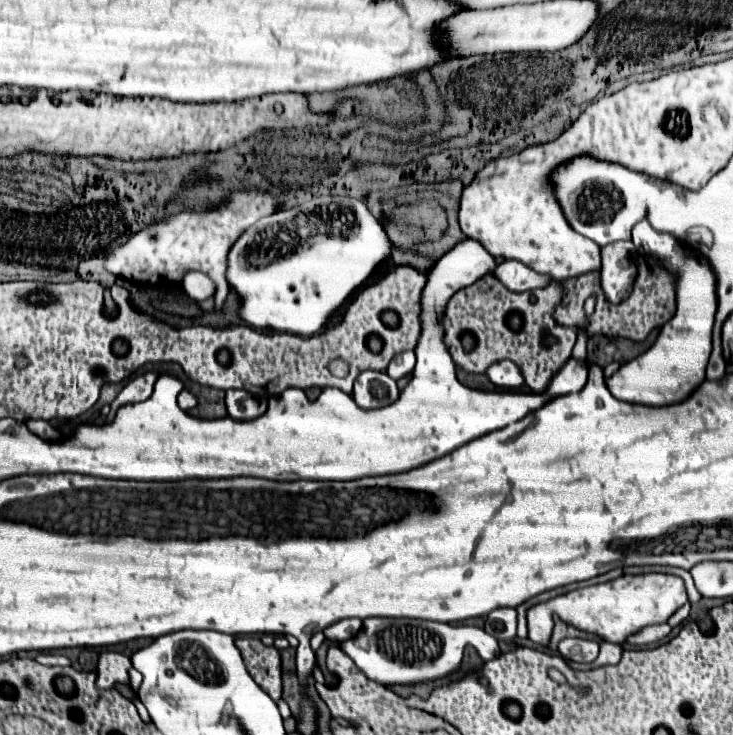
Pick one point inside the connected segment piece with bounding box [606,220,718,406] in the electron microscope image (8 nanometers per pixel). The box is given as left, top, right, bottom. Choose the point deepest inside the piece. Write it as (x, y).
(675, 366)

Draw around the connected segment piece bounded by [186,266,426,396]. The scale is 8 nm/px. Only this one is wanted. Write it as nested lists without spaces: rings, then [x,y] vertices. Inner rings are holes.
[[[410,266],[392,268],[384,278],[360,290],[346,308],[344,320],[312,338],[294,334],[264,334],[248,326],[232,326],[226,330],[210,328],[210,332],[198,332],[198,340],[202,340],[202,336],[210,336],[210,344],[194,344],[194,348],[190,348],[190,372],[186,372],[186,376],[220,390],[242,388],[252,396],[280,394],[286,388],[306,390],[312,386],[334,386],[352,394],[352,384],[360,372],[386,370],[386,360],[392,360],[398,352],[402,352],[402,348],[416,348],[420,334],[420,294],[424,284],[426,274],[418,274],[418,270]],[[372,336],[380,338],[380,352],[370,350],[368,340]],[[330,352],[334,352],[334,358],[342,358],[350,364],[350,374],[346,378],[334,378],[330,374]]]

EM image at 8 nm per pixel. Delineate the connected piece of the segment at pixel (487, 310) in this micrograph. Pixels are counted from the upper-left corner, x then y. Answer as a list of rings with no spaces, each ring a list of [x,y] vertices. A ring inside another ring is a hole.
[[[492,274],[456,292],[456,296],[448,302],[444,316],[446,346],[452,360],[456,366],[472,374],[482,374],[488,370],[488,366],[504,358],[512,360],[520,366],[526,386],[530,386],[532,392],[546,392],[550,376],[554,376],[554,372],[566,364],[576,344],[574,328],[562,328],[552,318],[562,292],[564,288],[554,280],[548,288],[516,294],[500,284],[500,280],[496,280]],[[466,342],[472,346],[470,350],[466,350]]]

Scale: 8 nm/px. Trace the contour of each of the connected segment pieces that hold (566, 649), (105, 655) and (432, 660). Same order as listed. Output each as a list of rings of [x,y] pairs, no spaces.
[[[564,638],[558,644],[558,652],[570,662],[592,664],[598,658],[600,644],[594,640],[586,640],[586,638]]]
[[[102,652],[98,660],[98,688],[114,688],[114,684],[128,684],[128,670],[132,662],[120,652]]]
[[[366,618],[362,630],[340,644],[354,664],[374,682],[384,686],[436,680],[458,670],[466,646],[474,646],[484,662],[500,654],[498,640],[478,626],[442,624],[410,618]]]

